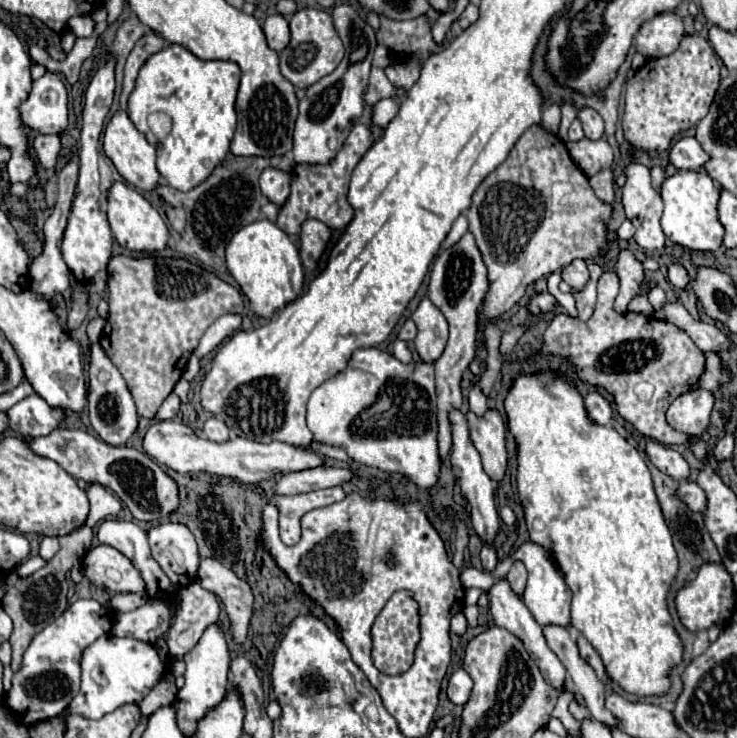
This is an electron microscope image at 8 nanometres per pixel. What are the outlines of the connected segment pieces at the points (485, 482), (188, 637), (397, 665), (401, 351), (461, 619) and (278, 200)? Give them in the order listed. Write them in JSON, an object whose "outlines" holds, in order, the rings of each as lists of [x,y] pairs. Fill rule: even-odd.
{"outlines":[[[[451,409],[449,411],[449,425],[451,425],[451,437],[453,437],[453,445],[451,445],[451,451],[449,451],[449,463],[451,463],[451,469],[453,469],[455,479],[459,481],[459,487],[461,487],[463,497],[471,505],[471,525],[473,525],[473,529],[479,533],[479,537],[485,543],[483,545],[483,551],[481,551],[481,561],[483,561],[483,565],[485,565],[487,571],[493,571],[495,565],[497,565],[497,561],[499,561],[497,559],[497,553],[493,549],[493,539],[495,539],[495,533],[499,529],[499,515],[497,515],[495,501],[493,501],[493,481],[483,471],[481,457],[479,457],[475,445],[469,439],[467,419],[461,413],[461,409]]],[[[197,581],[177,591],[177,615],[167,633],[171,655],[183,657],[201,637],[205,623],[215,623],[221,611],[221,601],[215,593],[203,589]]],[[[397,591],[375,619],[375,667],[385,669],[385,673],[393,673],[393,675],[405,673],[413,665],[417,635],[419,635],[417,603],[413,603],[411,593]]],[[[395,339],[393,341],[393,355],[403,361],[403,363],[409,363],[411,361],[411,351],[407,349],[407,343],[401,341],[401,339]]],[[[457,611],[457,613],[451,617],[451,631],[453,631],[455,635],[461,635],[461,633],[465,633],[465,629],[467,629],[465,613],[463,613],[463,611]]],[[[267,167],[261,173],[261,191],[275,205],[283,205],[285,199],[289,197],[289,183],[291,183],[291,173],[287,173],[287,171]]]]}

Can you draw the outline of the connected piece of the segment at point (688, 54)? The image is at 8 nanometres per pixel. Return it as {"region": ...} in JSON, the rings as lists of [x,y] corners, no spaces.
{"region":[[[699,35],[683,37],[679,49],[667,57],[647,61],[629,81],[625,91],[623,133],[635,149],[665,151],[679,131],[697,125],[709,111],[719,87],[719,63],[713,47]]]}

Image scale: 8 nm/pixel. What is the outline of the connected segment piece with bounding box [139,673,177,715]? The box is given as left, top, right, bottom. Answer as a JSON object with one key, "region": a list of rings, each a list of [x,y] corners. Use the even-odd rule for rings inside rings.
{"region":[[[165,673],[161,677],[161,681],[157,683],[157,687],[153,687],[153,691],[139,703],[139,709],[143,715],[151,715],[153,711],[157,711],[161,705],[169,705],[175,701],[177,695],[177,687],[175,687],[175,677]]]}

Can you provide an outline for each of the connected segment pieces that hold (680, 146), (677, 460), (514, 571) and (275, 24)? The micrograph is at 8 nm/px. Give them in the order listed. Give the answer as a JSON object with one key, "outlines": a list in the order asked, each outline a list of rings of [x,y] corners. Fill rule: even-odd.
{"outlines":[[[[681,137],[669,149],[669,161],[677,169],[697,171],[697,169],[701,169],[705,159],[709,159],[709,155],[705,155],[705,151],[701,149],[701,145],[695,137]]],[[[647,439],[647,455],[651,463],[665,475],[673,477],[675,481],[685,481],[689,477],[689,463],[671,447],[661,445],[653,439]]],[[[513,561],[511,569],[509,569],[509,575],[507,575],[507,581],[511,585],[511,589],[521,595],[523,589],[525,589],[525,581],[527,581],[527,569],[521,561]]],[[[273,13],[263,21],[263,33],[273,51],[283,51],[289,43],[289,23],[279,13]]]]}

